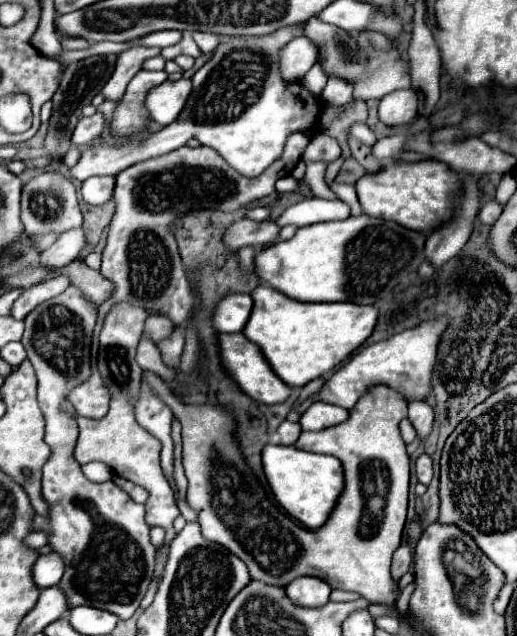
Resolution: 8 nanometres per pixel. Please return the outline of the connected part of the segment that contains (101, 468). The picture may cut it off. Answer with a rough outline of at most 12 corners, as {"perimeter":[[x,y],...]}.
{"perimeter":[[101,462],[83,466],[91,480],[111,480],[113,472]]}

